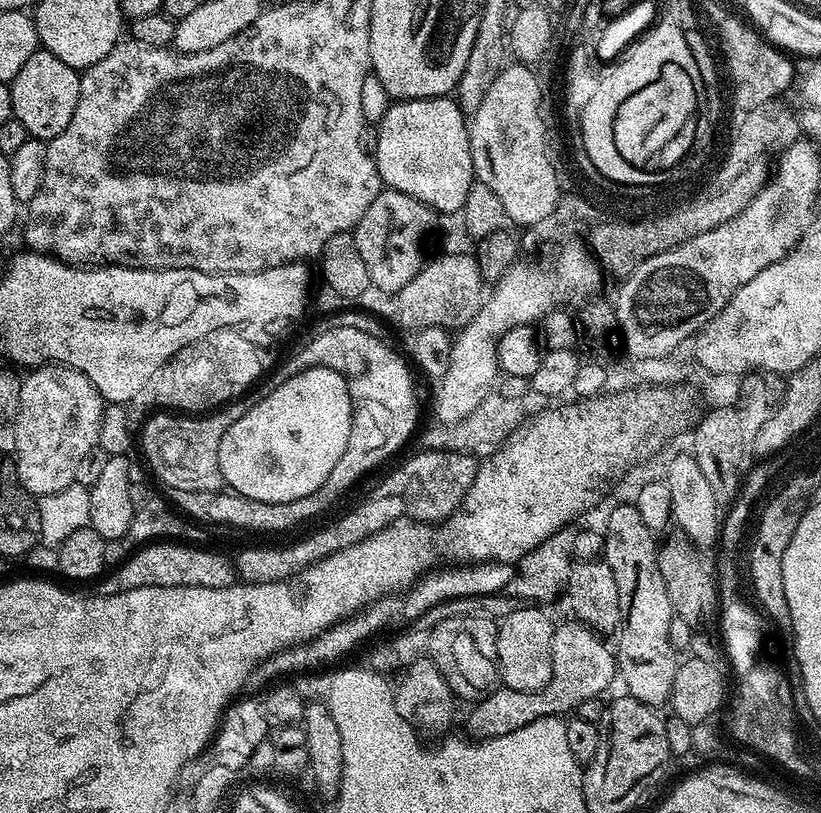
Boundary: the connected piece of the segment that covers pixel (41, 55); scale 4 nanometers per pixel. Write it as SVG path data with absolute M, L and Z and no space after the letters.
M37 50L30 54L30 58L26 58L26 66L18 70L10 91L13 117L26 126L29 137L47 142L70 126L70 118L74 118L74 106L78 106L80 97L80 77L77 69L66 66L62 58L49 52Z

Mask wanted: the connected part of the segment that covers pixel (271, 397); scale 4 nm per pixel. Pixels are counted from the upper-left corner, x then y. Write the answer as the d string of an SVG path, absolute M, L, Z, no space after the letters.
M329 368L302 370L294 374L294 378L286 378L286 382L270 390L270 394L261 396L257 404L250 406L250 410L222 434L218 466L224 483L235 495L254 498L258 502L273 504L306 498L306 494L314 494L314 490L330 478L330 470L334 470L338 458L342 458L342 450L346 450L346 442L350 442L351 425L352 399L342 374Z

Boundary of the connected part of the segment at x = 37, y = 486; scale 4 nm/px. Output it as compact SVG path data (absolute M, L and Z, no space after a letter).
M51 362L31 369L23 377L20 385L20 409L18 410L18 442L14 453L16 477L30 495L37 498L58 494L58 490L66 490L76 479L78 462L90 450L97 447L96 439L100 433L100 423L104 417L106 401L100 397L90 378L78 370L68 368L64 364Z

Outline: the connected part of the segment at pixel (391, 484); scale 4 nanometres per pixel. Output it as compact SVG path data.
M420 450L417 456L398 465L381 482L379 491L385 496L402 498L404 511L411 519L417 522L440 522L460 507L474 482L477 467L477 457L465 452Z

